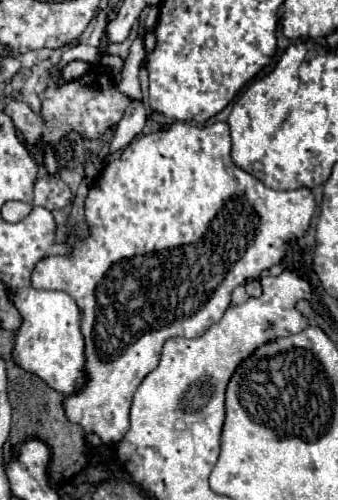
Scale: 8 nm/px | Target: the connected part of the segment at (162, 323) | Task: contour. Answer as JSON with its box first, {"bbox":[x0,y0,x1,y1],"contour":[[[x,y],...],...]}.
{"bbox":[33,122,315,446],"contour":[[[175,122],[167,130],[163,128],[163,130],[157,130],[153,134],[147,134],[147,136],[131,142],[121,152],[119,158],[115,158],[113,162],[109,162],[105,166],[105,170],[101,172],[101,176],[97,178],[97,182],[93,184],[93,188],[87,194],[85,218],[87,218],[87,226],[89,226],[89,238],[87,240],[75,240],[75,238],[67,240],[67,244],[73,248],[73,252],[69,256],[45,258],[33,270],[35,288],[67,292],[81,310],[81,330],[85,336],[85,358],[87,358],[85,368],[89,374],[89,384],[81,392],[67,396],[65,412],[67,412],[69,420],[83,426],[85,432],[95,432],[107,446],[115,446],[129,430],[129,408],[131,408],[133,394],[135,394],[137,386],[141,384],[141,380],[151,370],[157,368],[163,344],[173,336],[185,336],[185,338],[201,336],[201,332],[205,332],[205,328],[209,328],[209,324],[215,324],[217,320],[221,320],[223,312],[231,304],[233,288],[237,288],[239,284],[245,284],[247,278],[257,278],[263,270],[269,270],[273,264],[279,264],[283,260],[283,256],[287,254],[289,242],[305,236],[305,232],[309,230],[311,216],[315,212],[315,198],[309,188],[297,188],[297,190],[285,190],[285,192],[271,190],[261,180],[251,176],[249,172],[231,164],[229,152],[231,152],[231,136],[229,136],[229,126],[225,122],[215,122],[211,126],[207,126],[207,124],[193,126],[189,122]]]}

